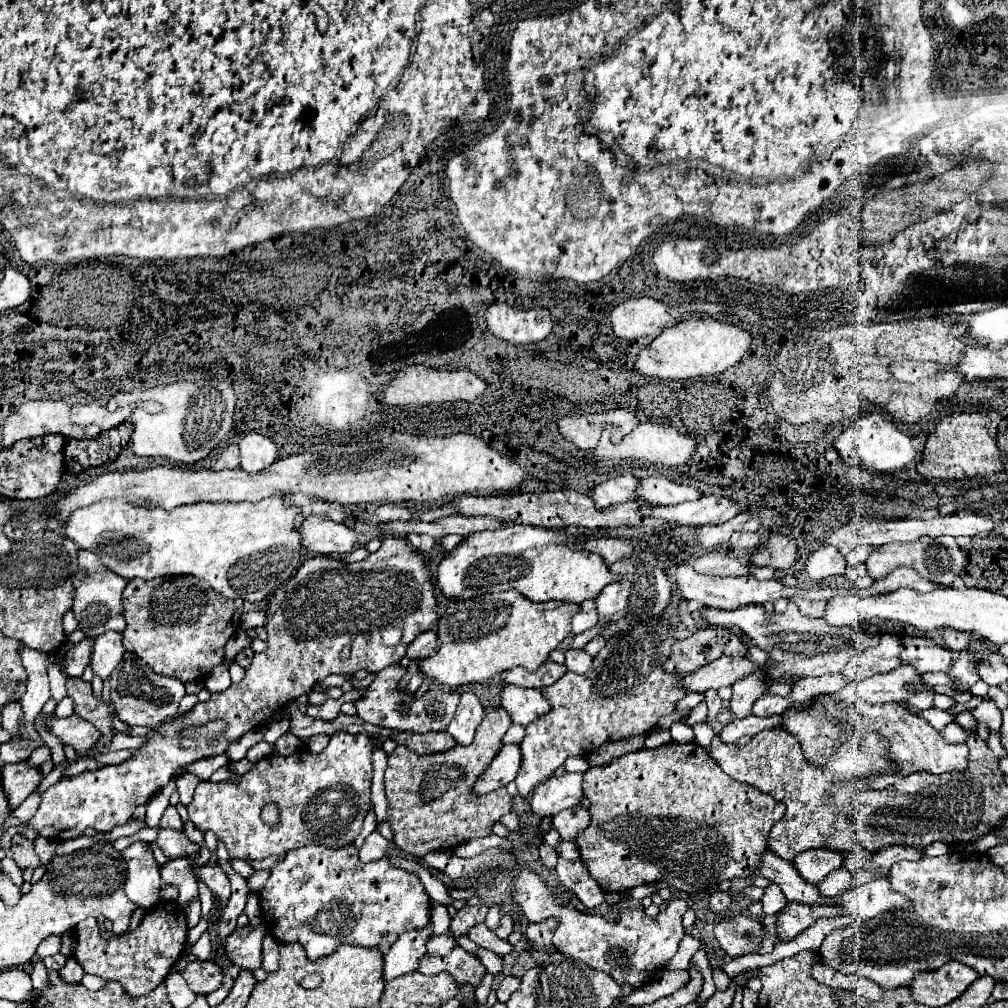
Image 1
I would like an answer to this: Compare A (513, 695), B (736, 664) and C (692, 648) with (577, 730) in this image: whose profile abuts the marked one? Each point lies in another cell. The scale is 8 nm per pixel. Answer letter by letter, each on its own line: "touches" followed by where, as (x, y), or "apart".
A: touches (544, 713)
B: touches (683, 685)
C: touches (667, 660)

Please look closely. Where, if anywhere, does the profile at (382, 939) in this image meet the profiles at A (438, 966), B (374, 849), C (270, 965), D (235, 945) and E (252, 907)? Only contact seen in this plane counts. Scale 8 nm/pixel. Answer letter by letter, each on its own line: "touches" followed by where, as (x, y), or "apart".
A: apart
B: touches (370, 861)
C: touches (274, 937)
D: touches (264, 926)
E: touches (259, 907)

